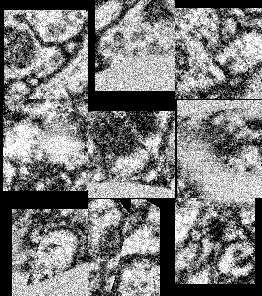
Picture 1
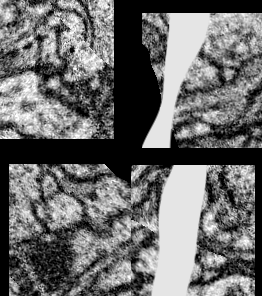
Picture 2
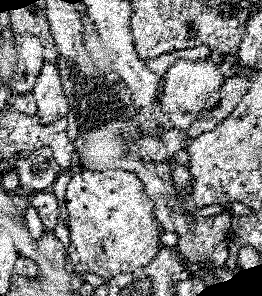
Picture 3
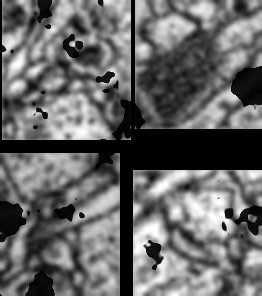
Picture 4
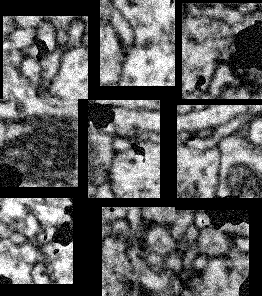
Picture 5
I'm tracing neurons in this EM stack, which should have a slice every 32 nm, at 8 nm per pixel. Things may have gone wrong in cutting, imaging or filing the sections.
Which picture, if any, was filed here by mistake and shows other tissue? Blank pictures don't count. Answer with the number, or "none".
none

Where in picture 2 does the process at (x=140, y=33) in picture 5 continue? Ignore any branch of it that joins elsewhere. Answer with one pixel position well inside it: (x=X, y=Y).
(x=11, y=98)

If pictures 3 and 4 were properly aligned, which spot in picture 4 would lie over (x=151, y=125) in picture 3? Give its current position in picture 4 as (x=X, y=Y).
(x=164, y=183)

